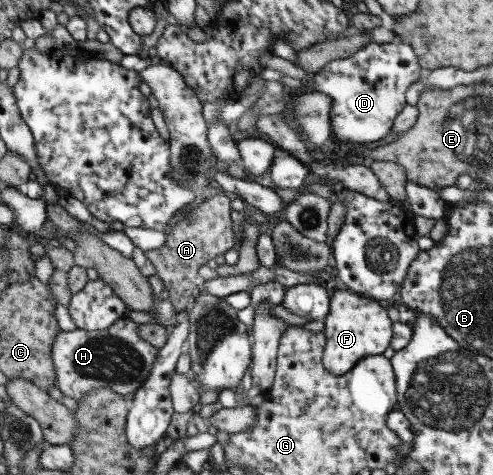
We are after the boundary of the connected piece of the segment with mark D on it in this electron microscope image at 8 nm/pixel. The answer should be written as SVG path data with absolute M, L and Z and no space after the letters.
M396 41L388 44L369 42L361 50L353 52L351 56L331 60L323 68L319 68L317 72L313 73L311 92L319 91L331 97L331 110L329 110L331 136L348 145L363 145L364 143L377 142L390 134L395 116L406 104L404 94L409 85L419 78L419 74L421 72L417 56L409 44Z

